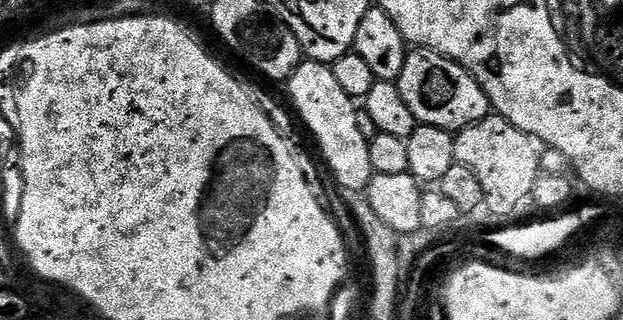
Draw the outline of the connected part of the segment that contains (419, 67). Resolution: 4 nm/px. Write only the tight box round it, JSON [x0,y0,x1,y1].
[396,47,492,132]

